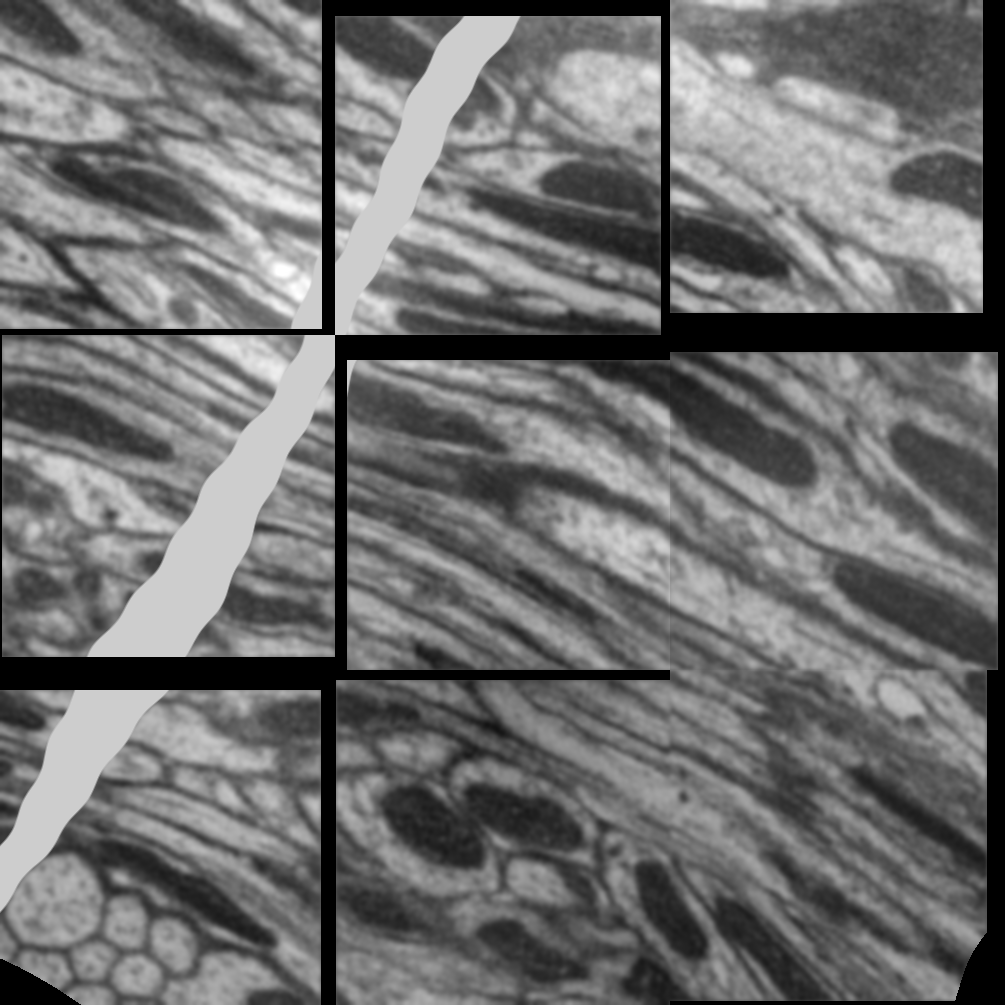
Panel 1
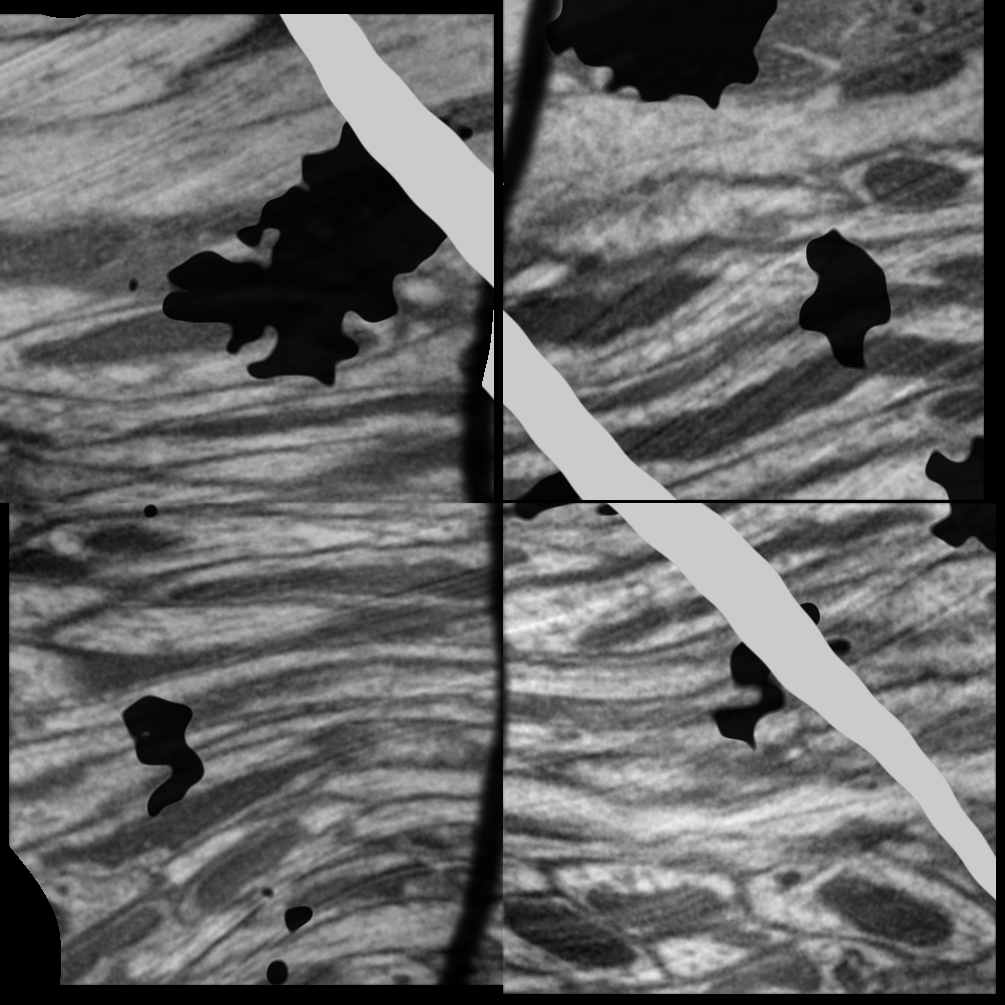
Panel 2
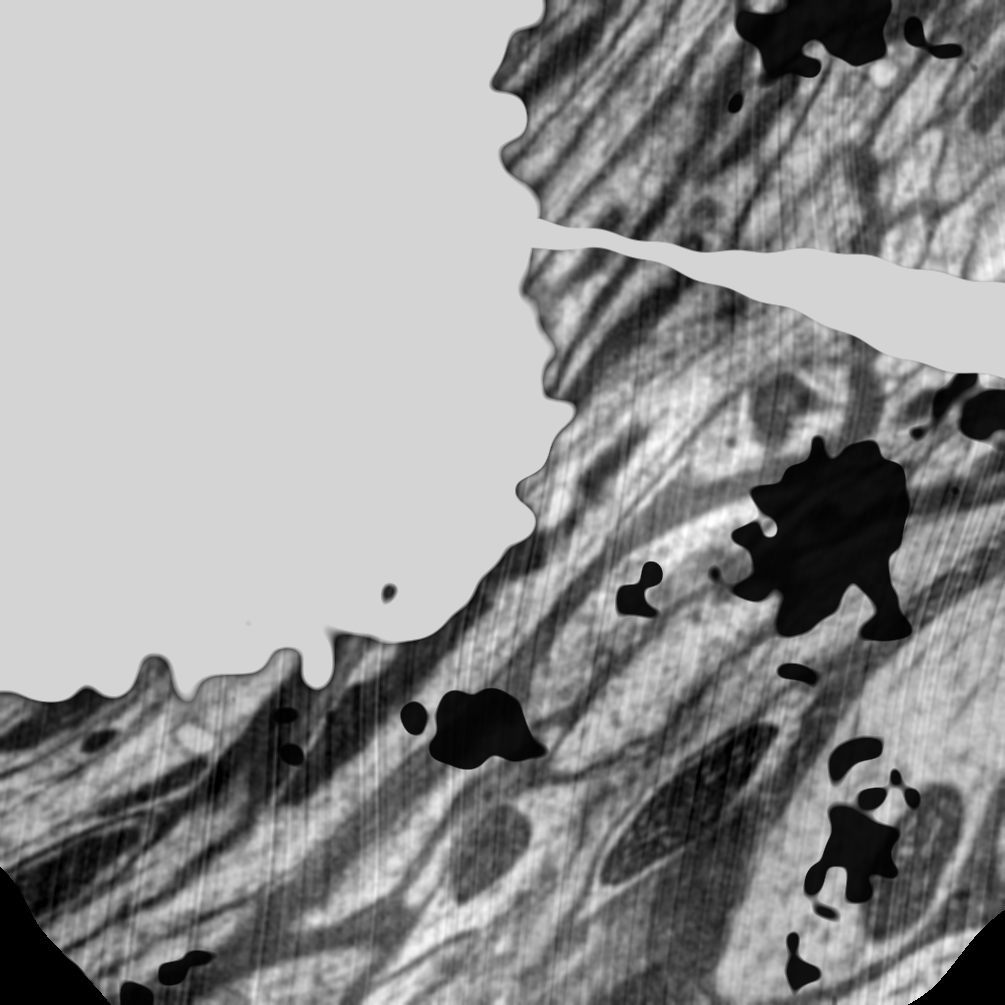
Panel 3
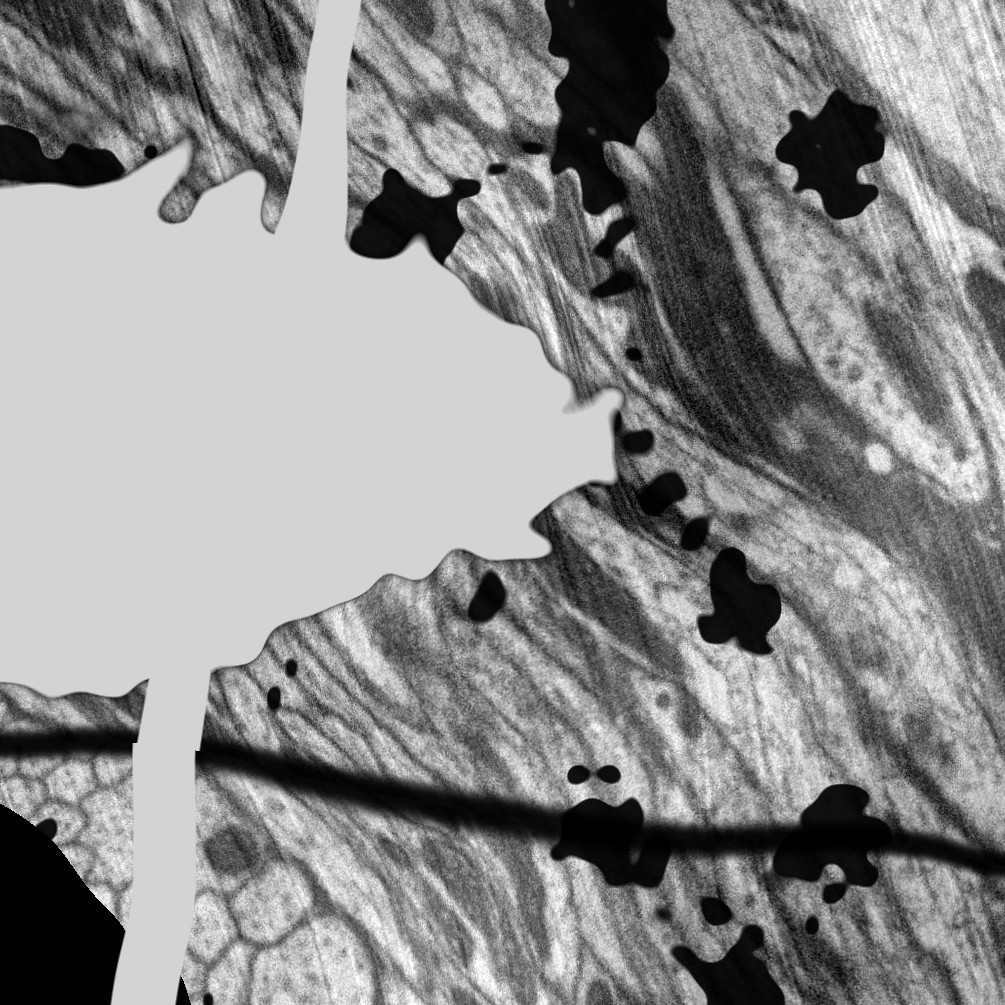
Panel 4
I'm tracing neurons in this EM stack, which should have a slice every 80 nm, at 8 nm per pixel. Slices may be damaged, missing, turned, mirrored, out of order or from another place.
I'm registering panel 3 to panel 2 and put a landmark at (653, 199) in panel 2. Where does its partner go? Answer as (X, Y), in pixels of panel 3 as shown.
(666, 696)

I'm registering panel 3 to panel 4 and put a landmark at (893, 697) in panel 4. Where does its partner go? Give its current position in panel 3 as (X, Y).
(393, 668)

